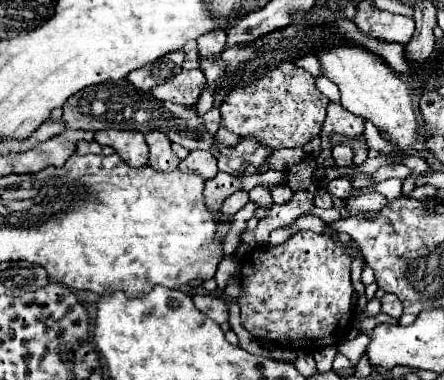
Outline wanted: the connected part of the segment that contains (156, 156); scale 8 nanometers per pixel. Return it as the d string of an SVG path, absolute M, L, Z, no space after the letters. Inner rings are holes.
M151 131L145 135L149 145L149 165L155 171L173 171L179 165L179 157L171 149L171 141L167 135L159 131Z

